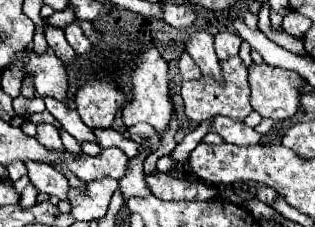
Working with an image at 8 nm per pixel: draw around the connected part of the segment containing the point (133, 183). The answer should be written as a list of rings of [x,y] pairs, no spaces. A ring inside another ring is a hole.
[[[145,143],[143,145],[143,151],[135,157],[135,159],[129,159],[129,167],[127,167],[127,173],[125,177],[119,181],[119,189],[123,191],[123,197],[129,199],[129,197],[135,197],[135,195],[147,195],[149,189],[145,185],[145,171],[143,171],[143,161],[147,159],[147,155],[151,155],[155,149]]]

